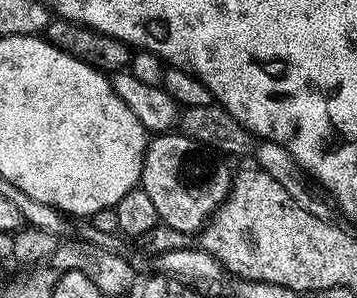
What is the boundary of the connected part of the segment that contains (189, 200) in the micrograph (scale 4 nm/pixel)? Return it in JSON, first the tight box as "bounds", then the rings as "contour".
{"bounds":[141,133,233,235],"contour":[[[159,133],[148,142],[147,152],[143,155],[141,190],[149,193],[149,197],[153,200],[153,206],[157,208],[160,224],[166,230],[172,233],[180,231],[183,235],[191,235],[194,231],[195,234],[202,232],[203,228],[207,226],[216,209],[227,200],[227,194],[231,191],[233,171],[232,168],[227,168],[222,161],[224,162],[216,152],[182,133]]]}

